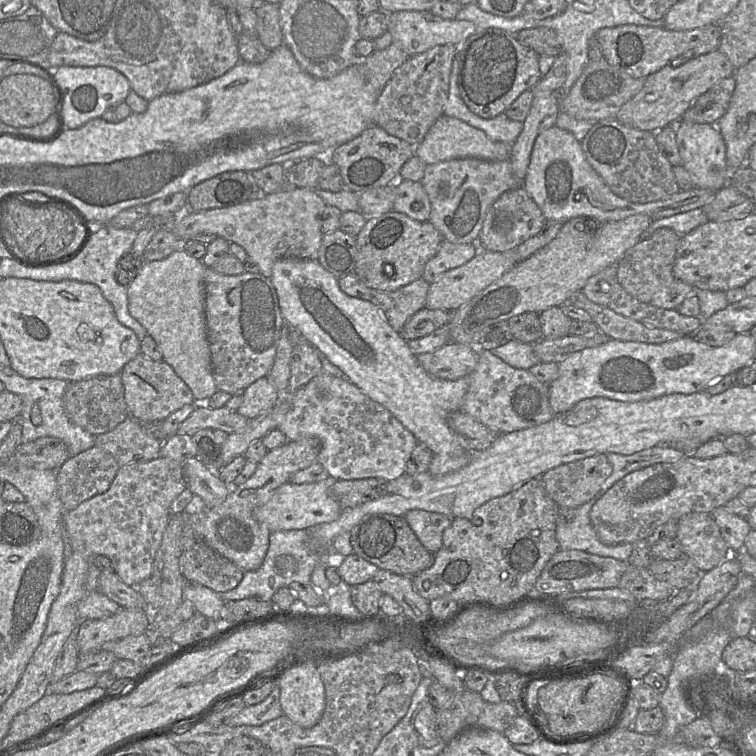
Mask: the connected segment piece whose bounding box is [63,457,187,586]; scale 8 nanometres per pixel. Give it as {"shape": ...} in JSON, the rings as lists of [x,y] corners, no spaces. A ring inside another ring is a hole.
{"shape":[[[159,457],[121,466],[105,492],[85,500],[71,510],[64,511],[64,531],[72,550],[82,555],[107,556],[111,560],[113,571],[125,584],[138,585],[151,575],[155,555],[170,519],[170,505],[186,489],[186,484],[183,465],[170,458]]]}

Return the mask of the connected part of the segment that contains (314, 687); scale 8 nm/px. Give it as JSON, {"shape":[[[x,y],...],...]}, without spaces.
{"shape":[[[303,663],[287,671],[278,682],[282,713],[303,728],[315,726],[326,705],[325,688],[318,666]]]}

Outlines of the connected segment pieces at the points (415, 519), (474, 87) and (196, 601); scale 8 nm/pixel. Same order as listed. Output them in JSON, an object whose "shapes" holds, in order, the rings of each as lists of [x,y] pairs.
{"shapes":[[[[411,510],[404,517],[429,552],[435,554],[441,549],[443,533],[452,523],[449,517],[425,510]]],[[[497,28],[478,31],[456,46],[459,95],[468,109],[481,118],[503,114],[524,91],[541,80],[538,58],[533,49],[518,41],[516,34]]],[[[186,580],[184,597],[193,604],[197,613],[217,621],[224,620],[225,602],[219,593]]]]}

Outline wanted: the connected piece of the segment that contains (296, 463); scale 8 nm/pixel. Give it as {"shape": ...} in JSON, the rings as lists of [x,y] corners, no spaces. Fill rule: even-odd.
{"shape":[[[306,437],[295,441],[287,441],[284,445],[269,450],[258,463],[257,469],[250,478],[240,485],[231,486],[231,490],[223,503],[210,509],[205,508],[201,513],[189,516],[189,521],[192,523],[195,532],[204,539],[209,547],[230,560],[244,572],[257,570],[262,565],[266,556],[271,532],[266,526],[255,519],[253,515],[254,509],[265,502],[272,491],[289,482],[296,472],[317,462],[321,448],[322,443],[318,438]]]}

